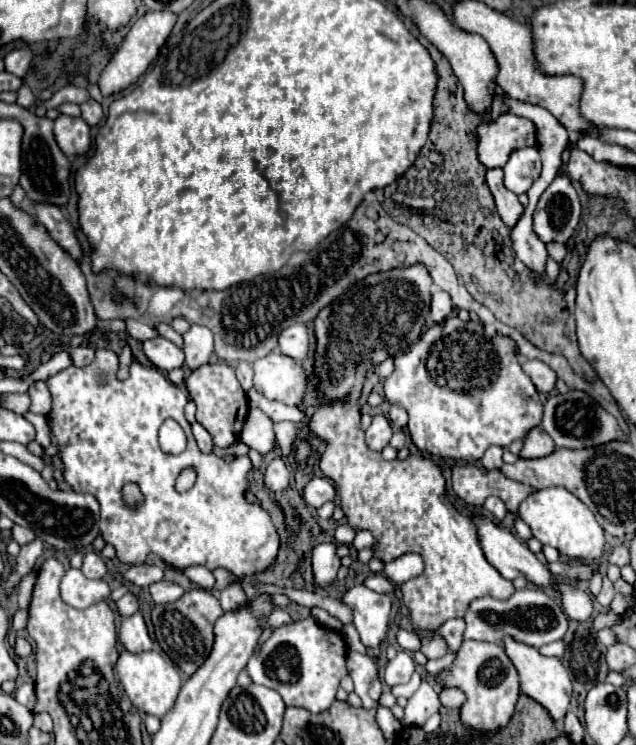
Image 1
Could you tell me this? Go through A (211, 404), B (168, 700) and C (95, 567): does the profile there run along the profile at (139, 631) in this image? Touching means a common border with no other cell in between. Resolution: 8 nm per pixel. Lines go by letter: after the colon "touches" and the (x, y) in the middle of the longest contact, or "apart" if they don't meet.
A: apart
B: touches (137, 653)
C: apart

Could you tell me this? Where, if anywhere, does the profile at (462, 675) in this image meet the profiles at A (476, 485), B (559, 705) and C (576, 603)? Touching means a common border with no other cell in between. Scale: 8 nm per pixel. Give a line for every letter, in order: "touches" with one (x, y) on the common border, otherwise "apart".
A: apart
B: touches (513, 666)
C: apart

